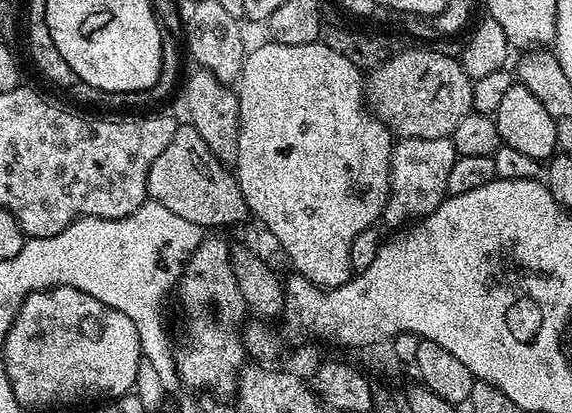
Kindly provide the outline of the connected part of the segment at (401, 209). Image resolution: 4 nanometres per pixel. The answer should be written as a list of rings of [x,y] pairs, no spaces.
[[[406,137],[397,140],[392,146],[392,166],[390,167],[390,187],[388,202],[382,214],[383,224],[404,227],[428,217],[444,201],[448,188],[446,179],[450,167],[454,167],[458,154],[447,137],[422,139]]]

